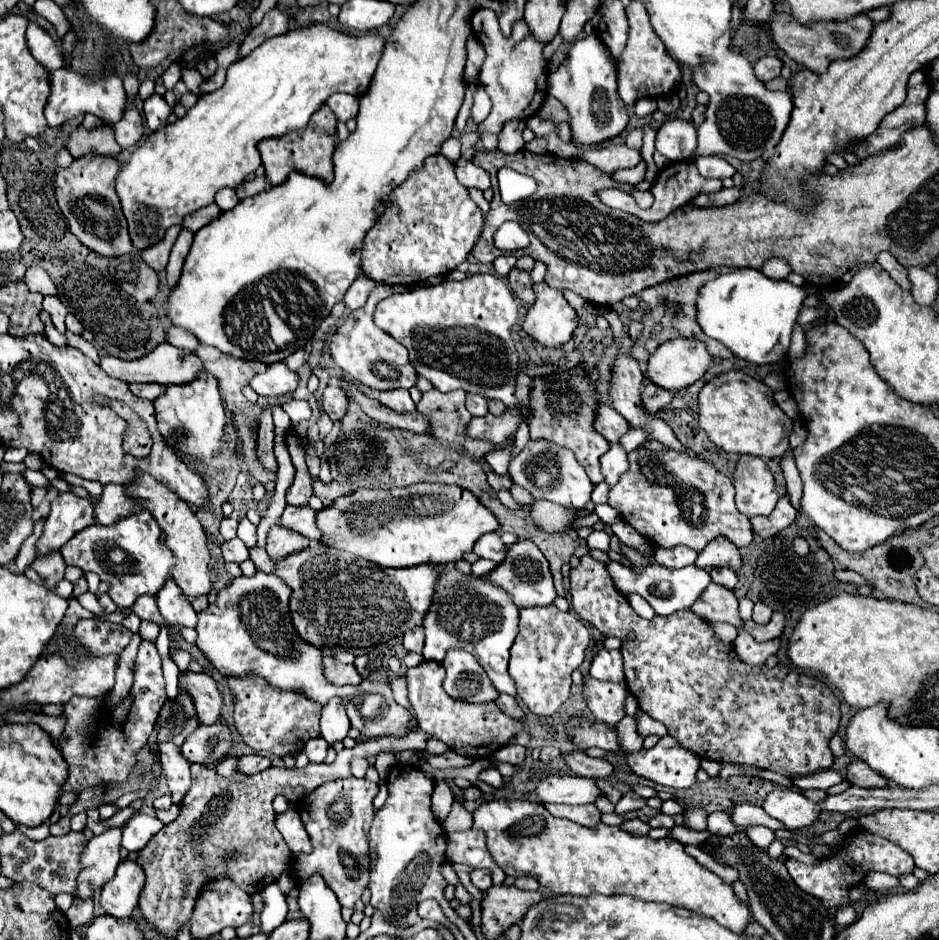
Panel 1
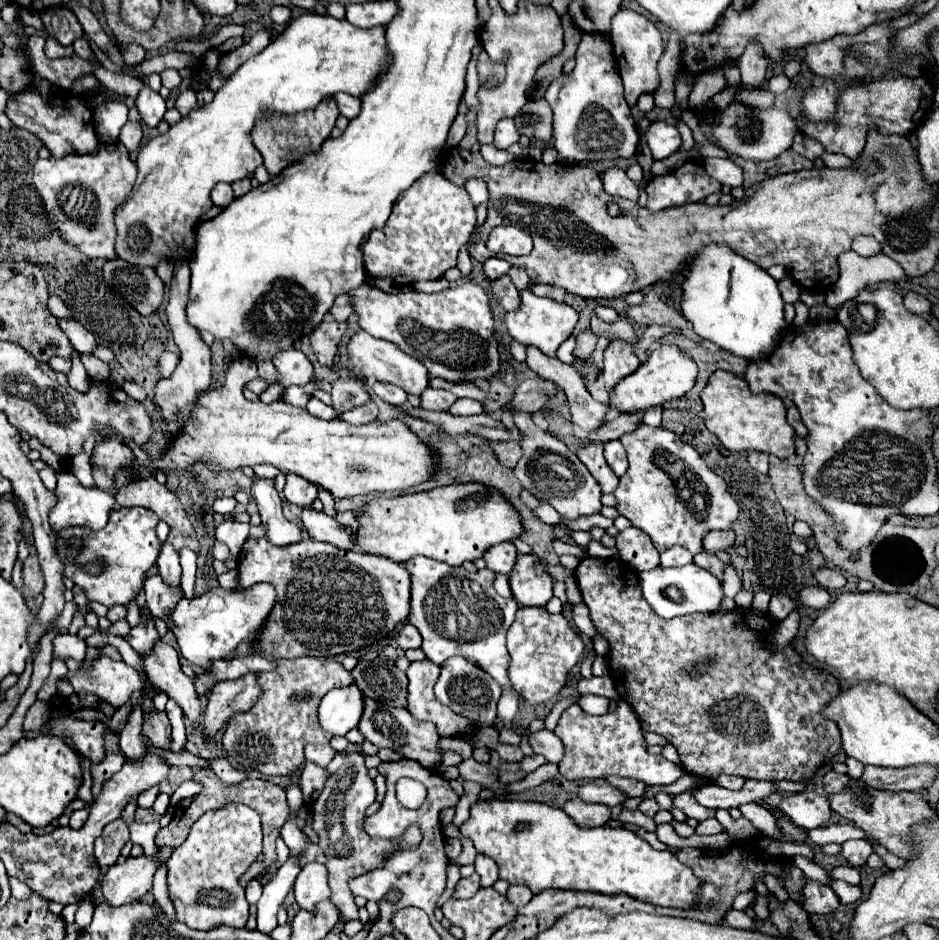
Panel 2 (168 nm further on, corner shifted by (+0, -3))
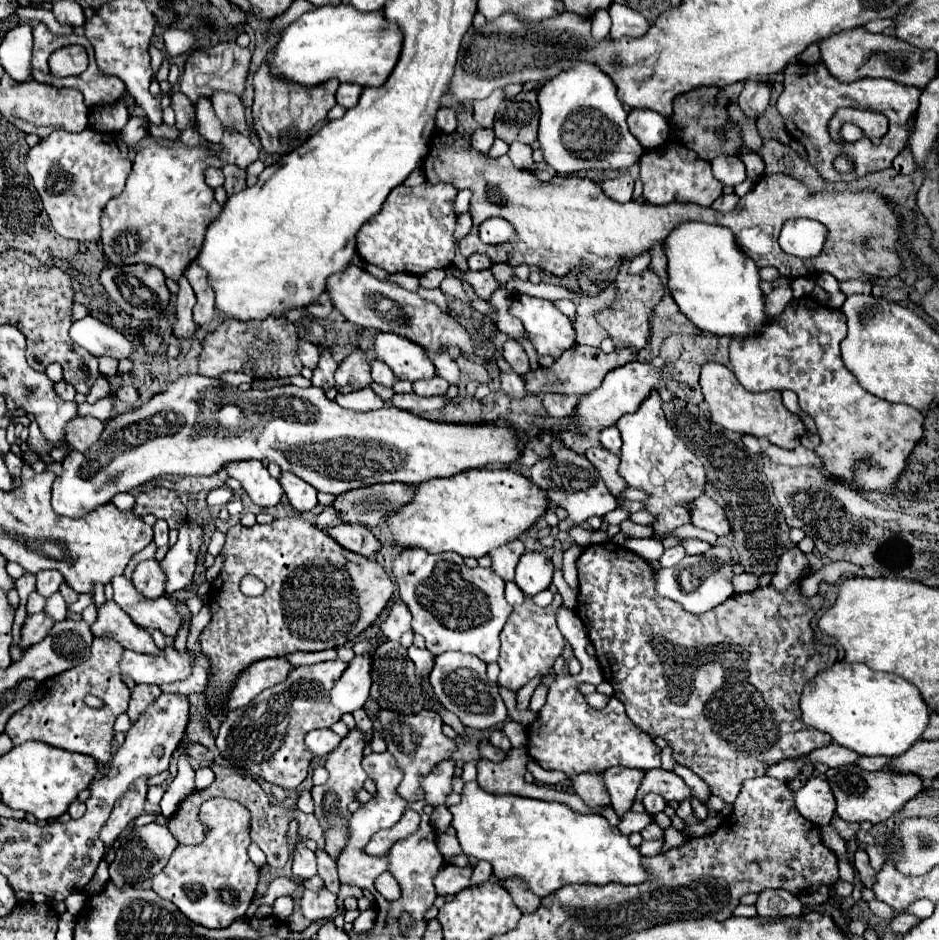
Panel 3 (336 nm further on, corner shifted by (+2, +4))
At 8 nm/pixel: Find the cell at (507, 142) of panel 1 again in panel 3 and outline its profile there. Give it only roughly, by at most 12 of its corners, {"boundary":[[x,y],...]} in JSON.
{"boundary":[[478,128],[472,134],[472,146],[488,152],[494,142],[492,128]]}

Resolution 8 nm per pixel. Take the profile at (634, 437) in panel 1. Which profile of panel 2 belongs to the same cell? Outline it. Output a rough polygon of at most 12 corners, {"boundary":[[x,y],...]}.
{"boundary":[[662,407],[644,411],[642,421],[658,427],[662,421]]}

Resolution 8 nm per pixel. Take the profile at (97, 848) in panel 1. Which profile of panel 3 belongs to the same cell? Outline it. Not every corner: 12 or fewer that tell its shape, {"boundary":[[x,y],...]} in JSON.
{"boundary":[[146,780],[118,800],[100,840],[110,846],[142,814]]}

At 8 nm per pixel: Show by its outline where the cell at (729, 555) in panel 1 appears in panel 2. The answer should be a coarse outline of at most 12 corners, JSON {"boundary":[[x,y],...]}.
{"boundary":[[708,531],[706,553],[734,545],[734,531]]}

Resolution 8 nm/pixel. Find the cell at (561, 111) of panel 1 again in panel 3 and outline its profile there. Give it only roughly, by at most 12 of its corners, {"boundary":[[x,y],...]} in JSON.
{"boundary":[[536,90],[502,102],[496,138],[532,144],[538,136]]}

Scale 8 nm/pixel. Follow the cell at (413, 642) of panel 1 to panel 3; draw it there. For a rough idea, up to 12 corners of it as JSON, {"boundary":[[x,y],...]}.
{"boundary":[[402,600],[392,606],[380,628],[398,640],[410,628],[410,616]]}

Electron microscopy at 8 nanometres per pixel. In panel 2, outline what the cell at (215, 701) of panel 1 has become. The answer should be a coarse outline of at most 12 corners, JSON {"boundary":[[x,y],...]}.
{"boundary":[[158,639],[142,655],[150,683],[196,723],[202,707],[178,651]]}

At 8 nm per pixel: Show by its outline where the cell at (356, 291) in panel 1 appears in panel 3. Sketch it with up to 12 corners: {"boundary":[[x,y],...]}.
{"boundary":[[322,294],[306,308],[314,318],[328,318],[334,304]]}

